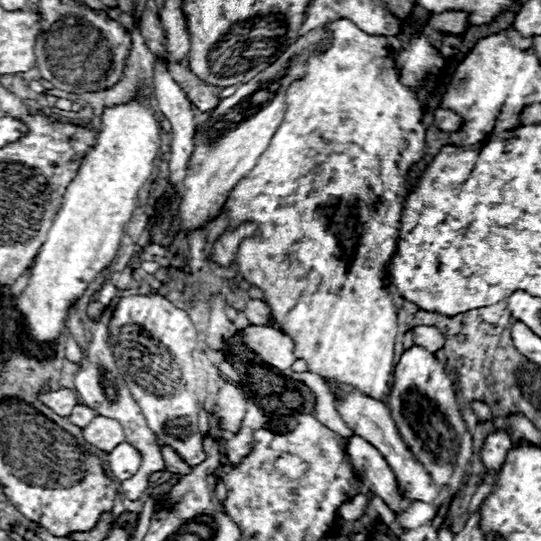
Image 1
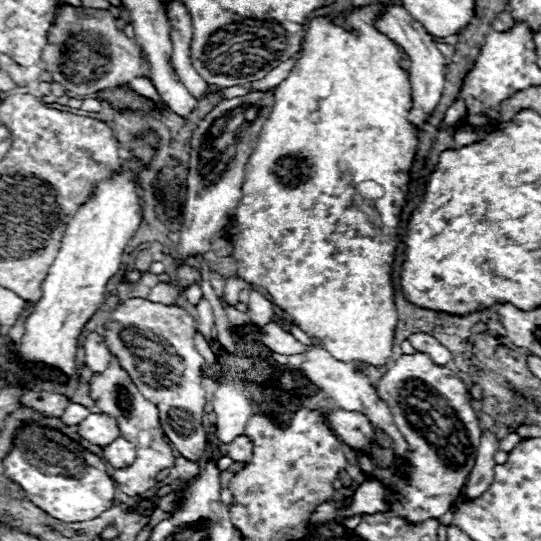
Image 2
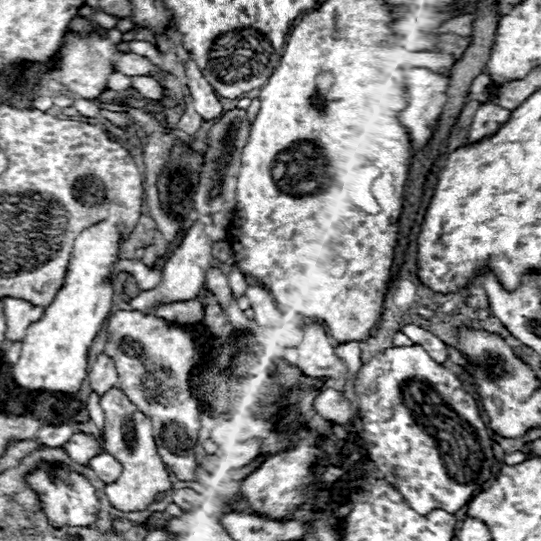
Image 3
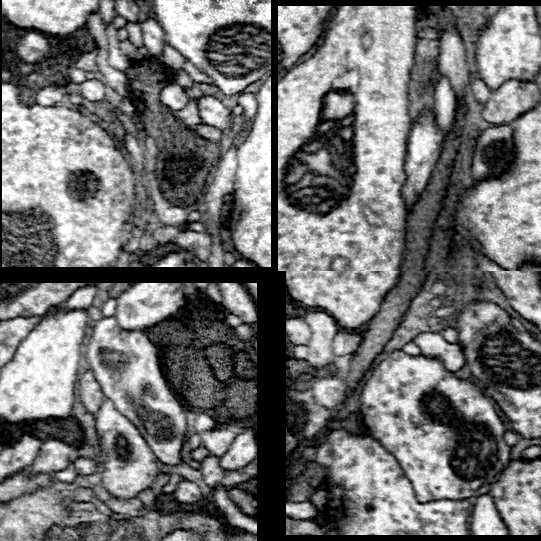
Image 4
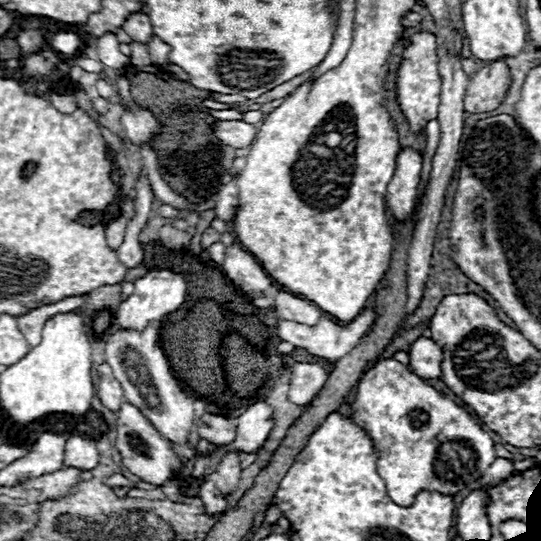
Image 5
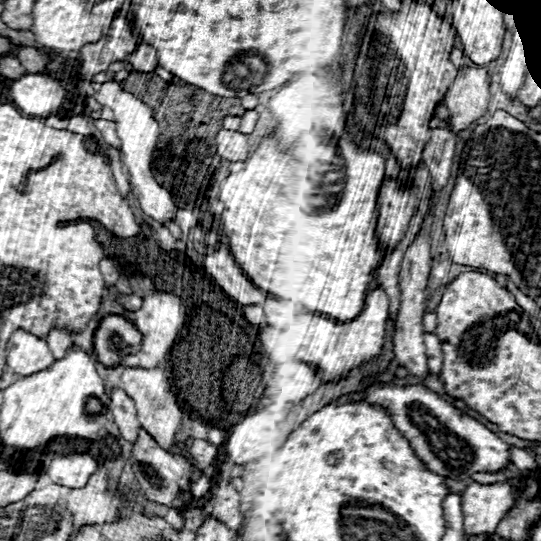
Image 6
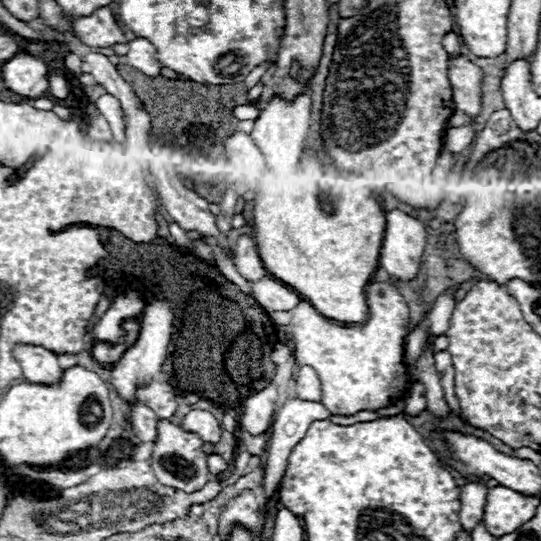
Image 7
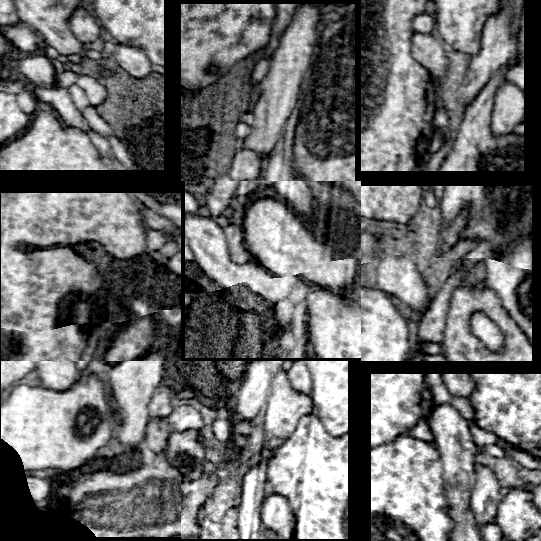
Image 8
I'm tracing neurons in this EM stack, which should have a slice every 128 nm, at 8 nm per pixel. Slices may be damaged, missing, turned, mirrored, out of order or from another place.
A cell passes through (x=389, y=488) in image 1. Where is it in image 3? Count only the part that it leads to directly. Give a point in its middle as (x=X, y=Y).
(x=330, y=404)

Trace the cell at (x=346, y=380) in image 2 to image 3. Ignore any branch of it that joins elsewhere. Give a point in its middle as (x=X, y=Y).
(x=316, y=355)

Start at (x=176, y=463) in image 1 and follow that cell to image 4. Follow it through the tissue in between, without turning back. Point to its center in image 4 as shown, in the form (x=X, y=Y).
(x=187, y=492)

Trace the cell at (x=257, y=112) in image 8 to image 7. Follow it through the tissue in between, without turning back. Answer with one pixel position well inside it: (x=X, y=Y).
(x=308, y=12)

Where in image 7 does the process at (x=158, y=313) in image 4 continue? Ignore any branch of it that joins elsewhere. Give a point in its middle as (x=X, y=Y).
(x=143, y=362)

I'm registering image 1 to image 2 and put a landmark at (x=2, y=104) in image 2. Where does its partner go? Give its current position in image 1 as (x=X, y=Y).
(x=0, y=107)

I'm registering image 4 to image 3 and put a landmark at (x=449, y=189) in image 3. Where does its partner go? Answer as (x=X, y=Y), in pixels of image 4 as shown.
(x=453, y=206)

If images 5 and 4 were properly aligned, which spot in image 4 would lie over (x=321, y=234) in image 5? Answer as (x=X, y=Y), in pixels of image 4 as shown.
(x=323, y=248)

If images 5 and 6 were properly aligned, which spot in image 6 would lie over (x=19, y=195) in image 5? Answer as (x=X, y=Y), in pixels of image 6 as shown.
(x=26, y=193)

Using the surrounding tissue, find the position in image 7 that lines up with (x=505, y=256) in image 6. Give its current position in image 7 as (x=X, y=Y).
(x=519, y=273)

